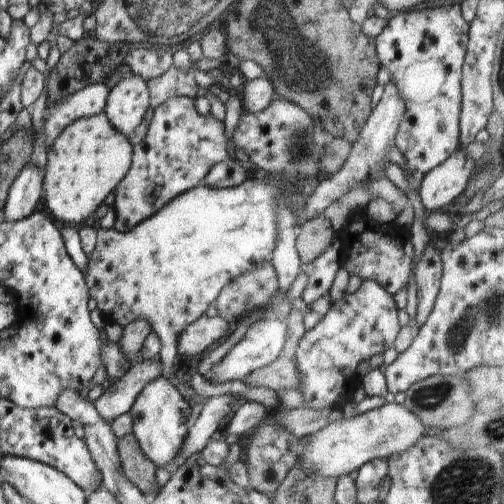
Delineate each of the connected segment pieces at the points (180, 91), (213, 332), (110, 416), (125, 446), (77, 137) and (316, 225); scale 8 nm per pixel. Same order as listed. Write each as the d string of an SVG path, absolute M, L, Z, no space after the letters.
M171 66L162 76L147 80L149 88L149 110L144 120L150 122L153 110L170 97L194 97L197 98L194 75Z
M220 315L208 317L200 316L179 336L177 352L181 354L202 354L210 344L218 342L228 330L228 322Z
M149 360L134 362L123 377L111 383L100 398L93 404L98 414L107 423L112 423L115 418L128 412L134 404L139 392L151 380L161 375L160 360L151 363Z
M132 433L117 438L117 442L119 462L126 478L144 494L152 493L155 496L160 490L155 486L155 464L142 452Z
M104 111L89 117L79 118L72 124L65 126L52 146L47 148L47 165L43 177L46 206L57 218L59 225L78 226L90 214L94 214L107 194L118 186L121 178L128 172L132 155L133 146L128 137L111 125Z
M323 214L302 223L296 237L295 247L303 263L315 262L336 236L332 223Z

